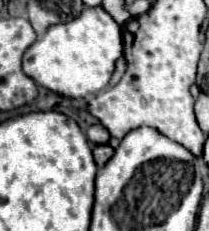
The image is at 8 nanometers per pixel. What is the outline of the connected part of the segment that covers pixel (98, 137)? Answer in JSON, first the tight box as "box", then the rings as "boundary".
{"box":[86,124,110,144],"boundary":[[[102,124],[90,126],[88,132],[86,132],[86,136],[88,136],[88,140],[92,144],[108,144],[108,140],[110,140],[110,132]]]}

